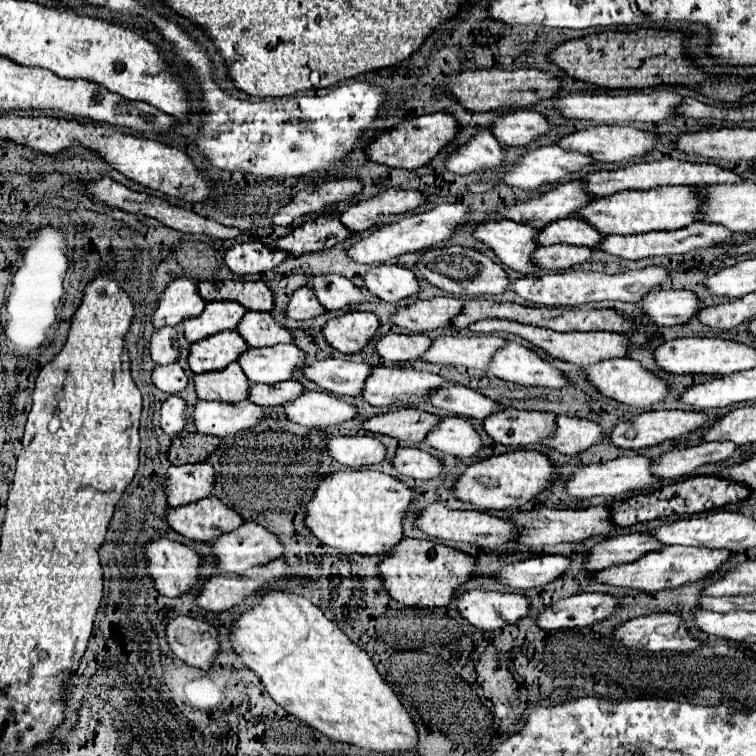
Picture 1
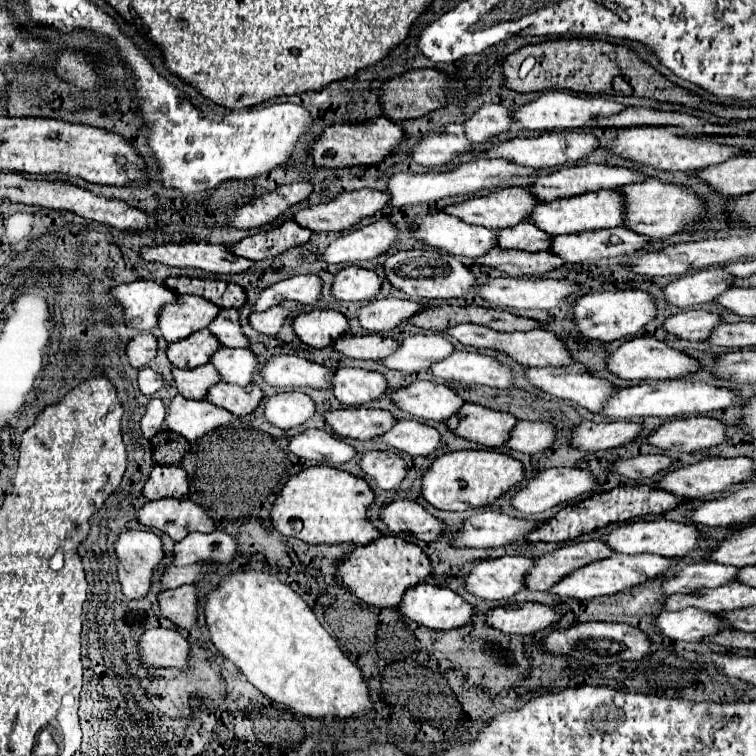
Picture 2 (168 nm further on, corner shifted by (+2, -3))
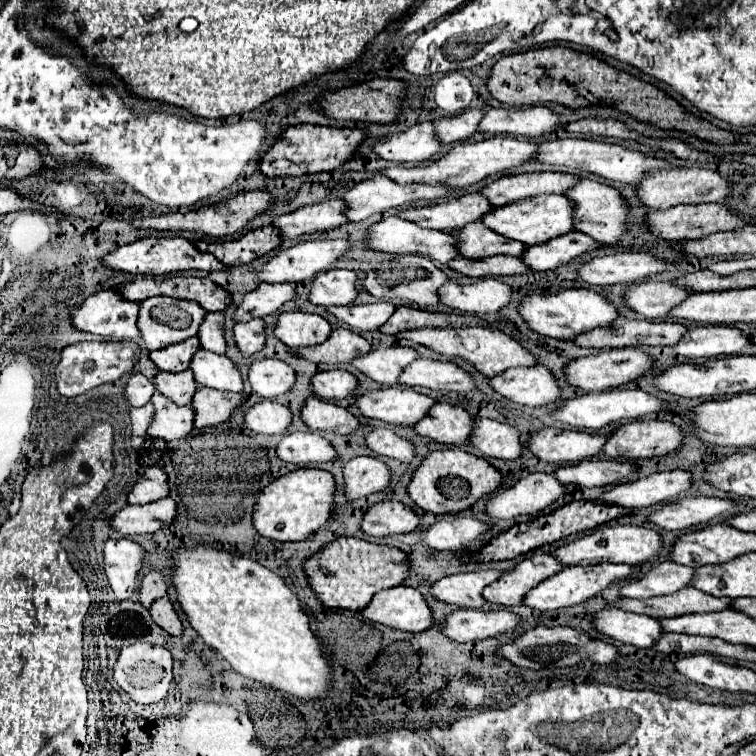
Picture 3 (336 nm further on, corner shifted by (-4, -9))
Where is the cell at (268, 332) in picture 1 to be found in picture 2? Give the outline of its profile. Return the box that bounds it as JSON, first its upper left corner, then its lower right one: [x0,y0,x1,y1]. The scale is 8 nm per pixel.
[209,308,249,348]

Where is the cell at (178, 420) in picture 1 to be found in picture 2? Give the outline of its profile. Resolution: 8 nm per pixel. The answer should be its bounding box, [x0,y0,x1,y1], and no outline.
[141,398,165,438]

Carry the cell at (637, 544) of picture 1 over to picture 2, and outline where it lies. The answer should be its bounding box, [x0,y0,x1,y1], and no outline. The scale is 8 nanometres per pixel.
[525,540,613,590]

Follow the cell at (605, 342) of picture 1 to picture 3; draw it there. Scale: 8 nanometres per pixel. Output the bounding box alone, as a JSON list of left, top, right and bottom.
[397,326,537,378]

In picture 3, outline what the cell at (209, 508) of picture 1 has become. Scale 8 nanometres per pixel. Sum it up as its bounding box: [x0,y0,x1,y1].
[109,498,177,536]

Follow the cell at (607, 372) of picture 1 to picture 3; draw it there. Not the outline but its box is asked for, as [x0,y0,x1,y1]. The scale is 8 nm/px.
[489,366,561,406]

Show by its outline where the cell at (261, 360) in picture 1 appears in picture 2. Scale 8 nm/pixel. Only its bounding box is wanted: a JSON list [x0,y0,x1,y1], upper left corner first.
[211,348,261,386]

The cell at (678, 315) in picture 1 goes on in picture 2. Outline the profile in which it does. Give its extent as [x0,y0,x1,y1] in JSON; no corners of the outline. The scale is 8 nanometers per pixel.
[573,288,657,342]

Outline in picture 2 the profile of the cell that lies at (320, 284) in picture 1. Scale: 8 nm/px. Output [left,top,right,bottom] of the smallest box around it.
[255,274,321,312]

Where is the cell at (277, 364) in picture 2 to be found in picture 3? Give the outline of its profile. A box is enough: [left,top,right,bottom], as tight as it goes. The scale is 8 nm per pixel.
[247,360,295,400]

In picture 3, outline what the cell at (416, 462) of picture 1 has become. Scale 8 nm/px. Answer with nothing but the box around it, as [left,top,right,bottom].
[343,456,391,502]

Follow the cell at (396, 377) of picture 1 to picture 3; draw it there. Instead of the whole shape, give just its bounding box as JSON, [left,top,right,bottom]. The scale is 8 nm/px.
[311,370,357,400]

